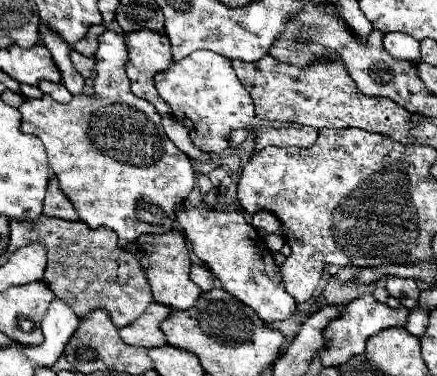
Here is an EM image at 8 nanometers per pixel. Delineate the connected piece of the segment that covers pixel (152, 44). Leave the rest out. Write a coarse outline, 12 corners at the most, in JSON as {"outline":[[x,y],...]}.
{"outline":[[139,30],[129,46],[127,76],[133,94],[161,116],[171,110],[153,82],[173,64],[169,38]]}

